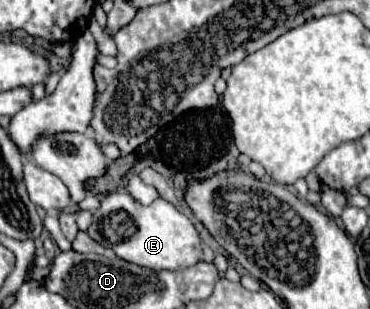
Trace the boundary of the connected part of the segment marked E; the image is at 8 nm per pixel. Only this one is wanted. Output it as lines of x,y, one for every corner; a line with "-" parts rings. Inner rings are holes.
110,192
94,214
90,236
98,242
110,242
118,258
152,270
180,270
200,262
202,244
198,230
174,204
158,198
150,206
136,204
126,192

